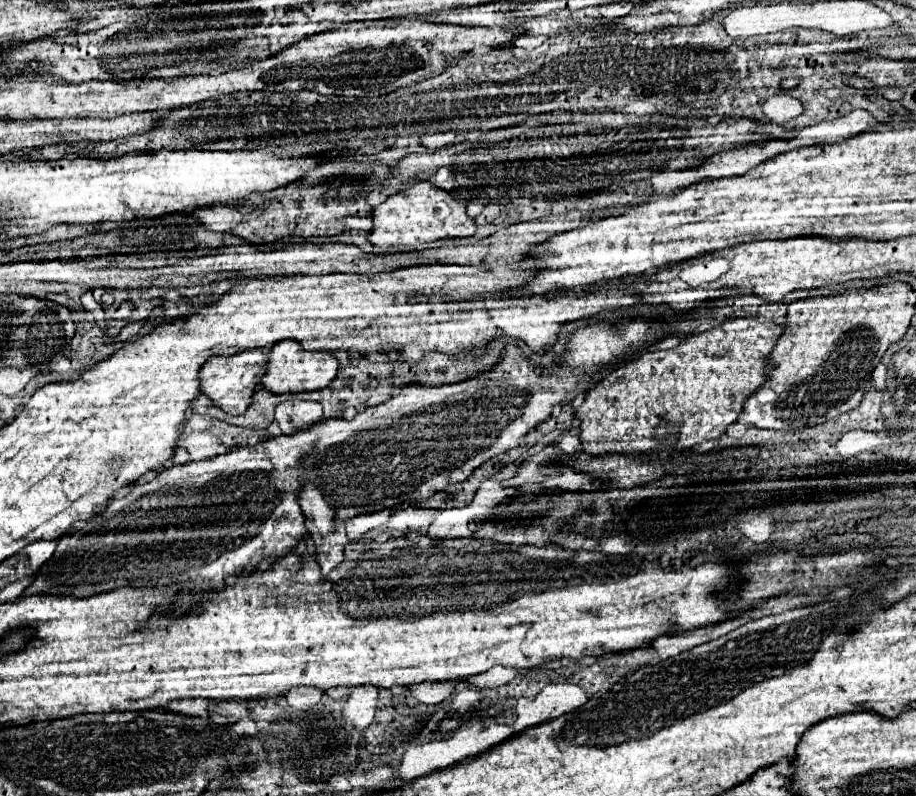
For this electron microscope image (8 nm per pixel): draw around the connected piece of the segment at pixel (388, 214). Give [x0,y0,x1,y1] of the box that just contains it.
[368,181,476,247]

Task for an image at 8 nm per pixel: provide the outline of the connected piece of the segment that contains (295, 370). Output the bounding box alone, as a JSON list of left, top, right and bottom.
[262,339,338,393]

